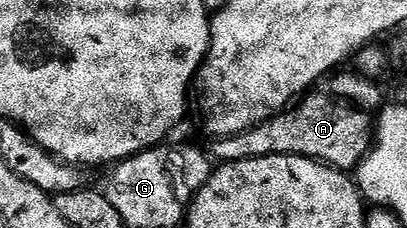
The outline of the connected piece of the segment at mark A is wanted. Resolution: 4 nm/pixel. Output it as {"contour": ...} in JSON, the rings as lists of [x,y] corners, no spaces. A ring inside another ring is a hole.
{"contour":[[[318,91],[303,95],[289,110],[278,112],[254,128],[215,139],[213,159],[231,164],[265,156],[306,156],[331,168],[357,169],[372,147],[371,117],[353,104]]]}

